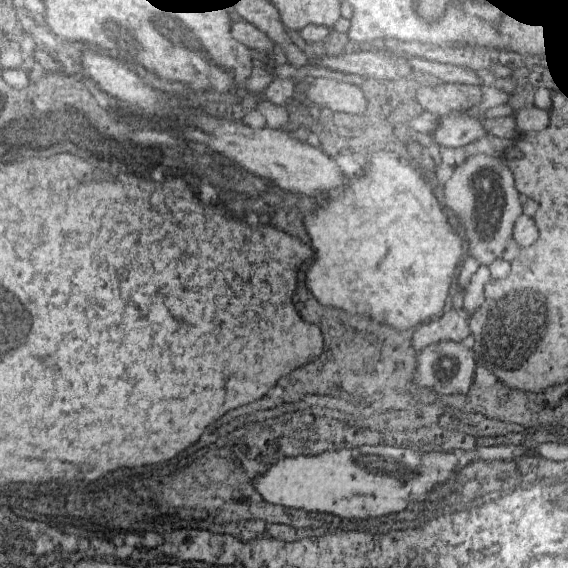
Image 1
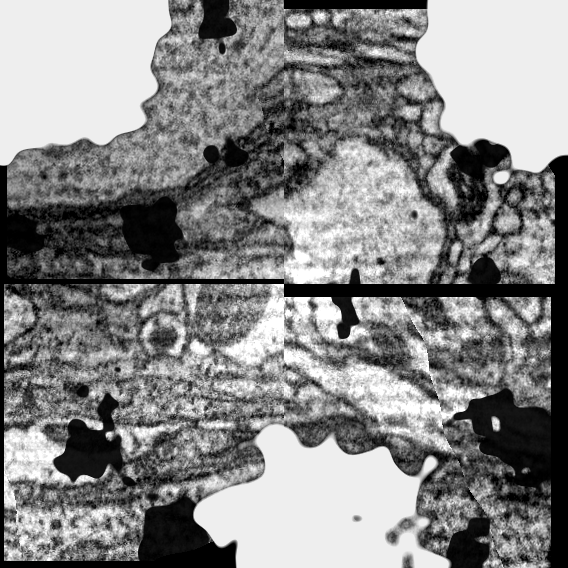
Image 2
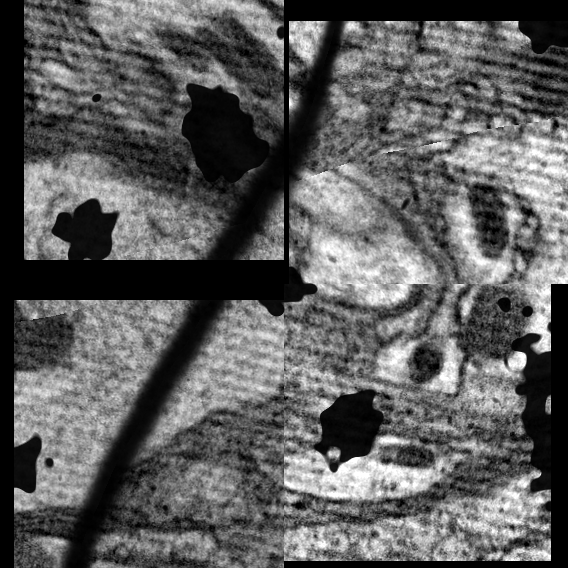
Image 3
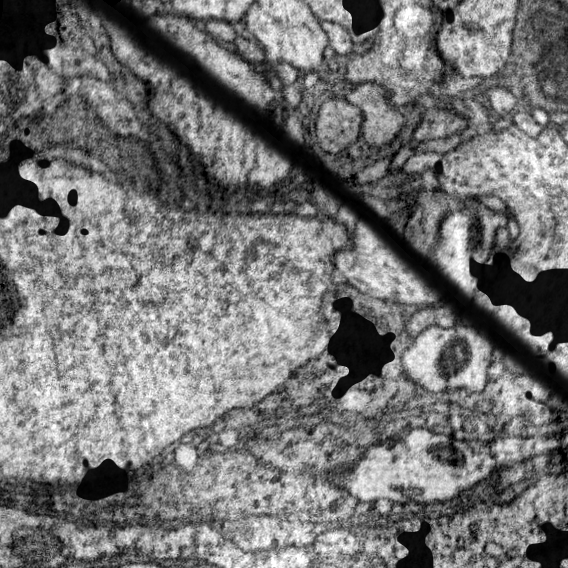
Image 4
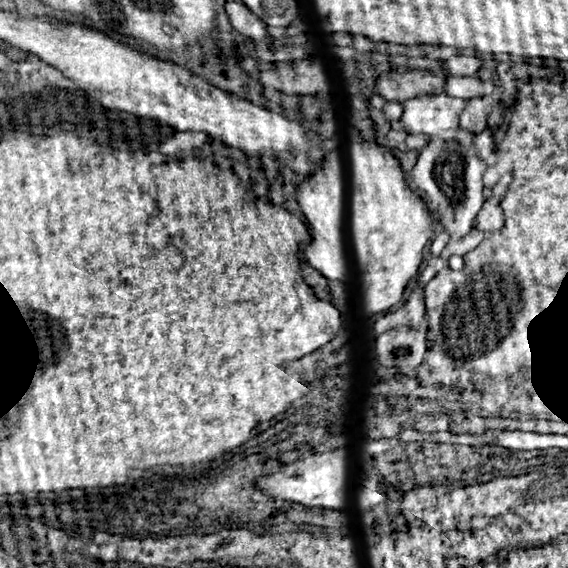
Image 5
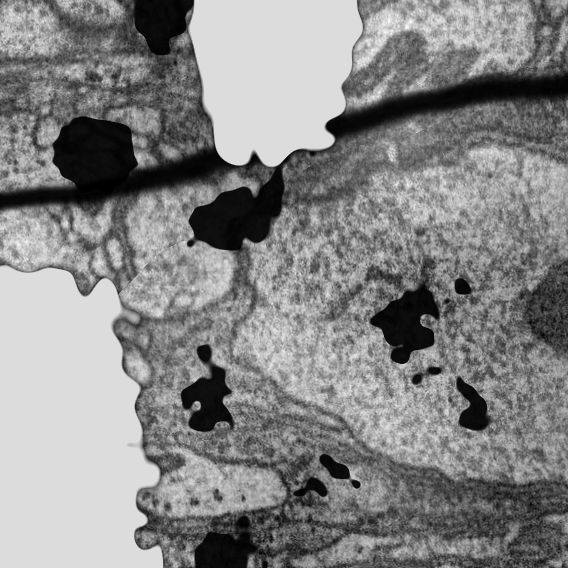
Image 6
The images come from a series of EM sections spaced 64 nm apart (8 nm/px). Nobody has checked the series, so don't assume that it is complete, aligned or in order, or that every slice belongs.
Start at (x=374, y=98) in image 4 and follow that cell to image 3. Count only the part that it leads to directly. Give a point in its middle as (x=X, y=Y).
(x=348, y=106)

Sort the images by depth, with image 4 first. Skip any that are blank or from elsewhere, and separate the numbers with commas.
4, 3, 6, 1, 2, 5

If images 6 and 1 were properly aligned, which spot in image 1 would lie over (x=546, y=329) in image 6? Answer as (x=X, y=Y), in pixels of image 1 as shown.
(x=6, y=333)

